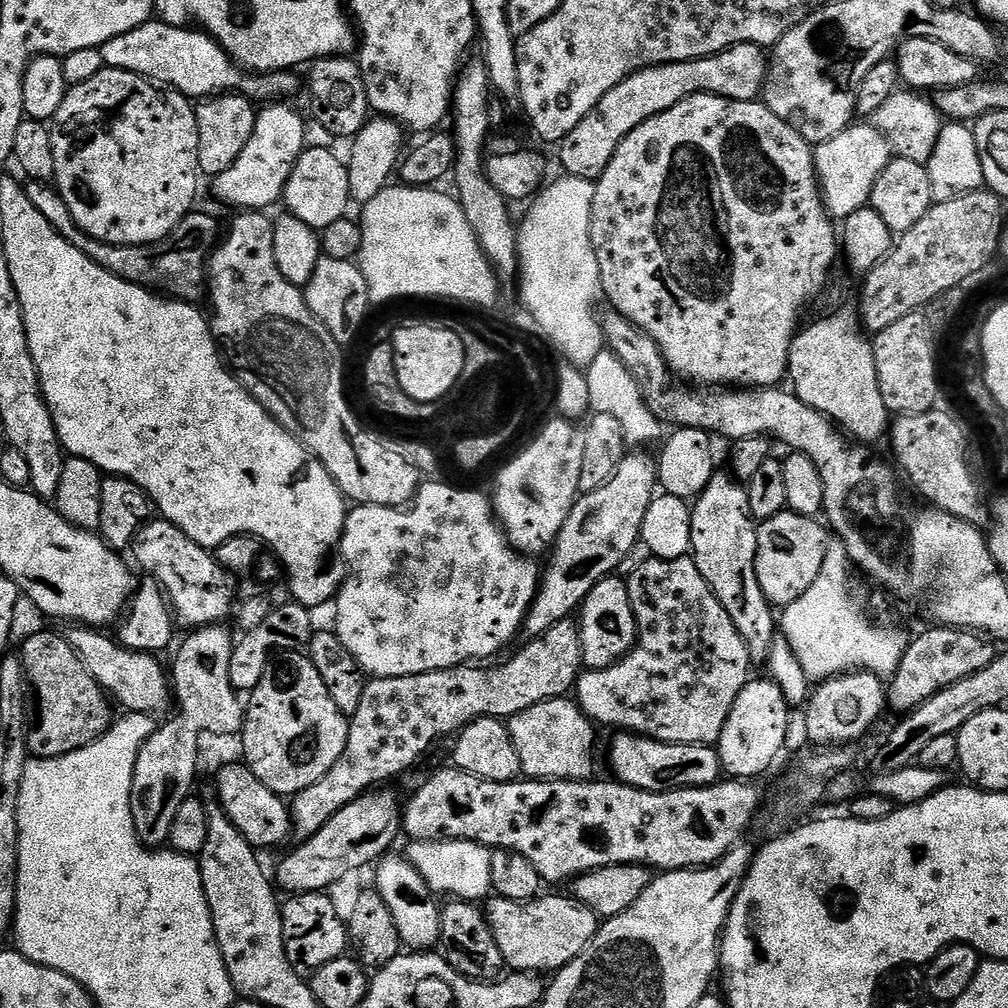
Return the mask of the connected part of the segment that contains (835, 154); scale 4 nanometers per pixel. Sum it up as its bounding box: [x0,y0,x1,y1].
[814,122,894,222]

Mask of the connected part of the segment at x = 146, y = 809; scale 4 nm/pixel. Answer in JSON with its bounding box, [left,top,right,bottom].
[131,624,246,850]

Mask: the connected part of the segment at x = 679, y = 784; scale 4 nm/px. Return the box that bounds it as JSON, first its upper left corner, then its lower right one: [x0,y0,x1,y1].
[608,731,722,792]

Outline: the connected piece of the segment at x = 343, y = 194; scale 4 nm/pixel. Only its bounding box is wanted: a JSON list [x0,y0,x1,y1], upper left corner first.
[282,148,350,230]

